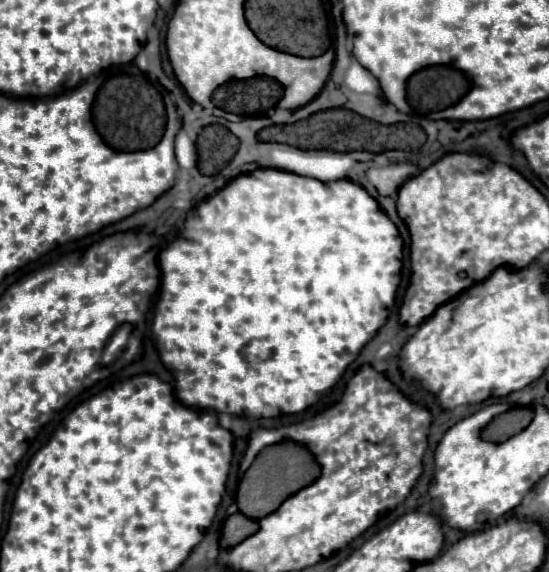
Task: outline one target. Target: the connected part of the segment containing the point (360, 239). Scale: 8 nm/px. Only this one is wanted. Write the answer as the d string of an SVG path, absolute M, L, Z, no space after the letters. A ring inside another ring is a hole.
M257 169L249 175L239 175L223 189L199 201L193 213L185 219L183 229L169 247L159 253L161 269L161 293L153 311L153 335L163 365L175 377L175 391L183 405L213 409L217 413L231 413L239 417L277 417L285 413L299 413L313 405L323 393L327 393L343 375L347 365L355 361L363 345L377 333L387 321L389 307L395 301L399 285L403 239L397 227L379 207L379 203L353 181L317 181L313 177L301 177L279 169Z

